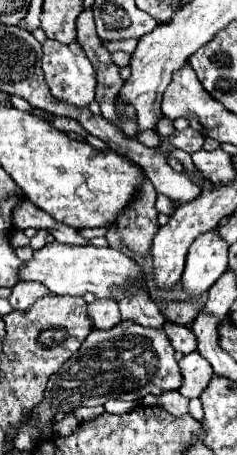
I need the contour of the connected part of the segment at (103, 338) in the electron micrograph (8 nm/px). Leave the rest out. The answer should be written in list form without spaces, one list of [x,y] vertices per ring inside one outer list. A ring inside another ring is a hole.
[[[120,321],[110,331],[92,329],[82,347],[48,381],[46,397],[26,421],[34,419],[38,429],[46,429],[56,413],[70,413],[82,405],[104,405],[110,397],[140,401],[144,395],[162,395],[182,385],[182,373],[174,359],[174,349],[164,329],[140,329],[130,321]]]

